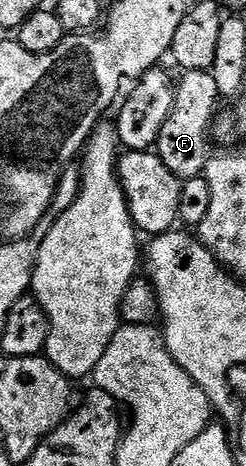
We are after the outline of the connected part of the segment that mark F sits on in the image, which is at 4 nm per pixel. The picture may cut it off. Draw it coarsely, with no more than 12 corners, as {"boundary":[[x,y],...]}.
{"boundary":[[212,71],[185,72],[155,153],[177,179],[202,175],[222,99]]}

